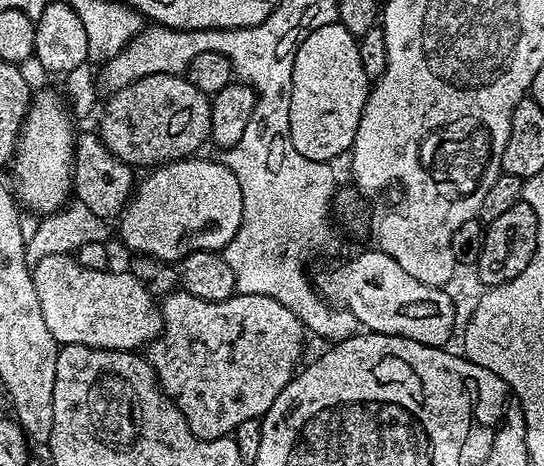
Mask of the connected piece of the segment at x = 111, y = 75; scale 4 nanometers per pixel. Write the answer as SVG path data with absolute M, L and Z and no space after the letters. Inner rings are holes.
M149 23L145 25L118 55L103 61L99 67L101 69L97 69L94 79L97 95L107 98L126 85L154 74L181 75L185 73L194 58L202 53L212 52L212 36L220 36L220 28L202 31L178 31L161 24Z

